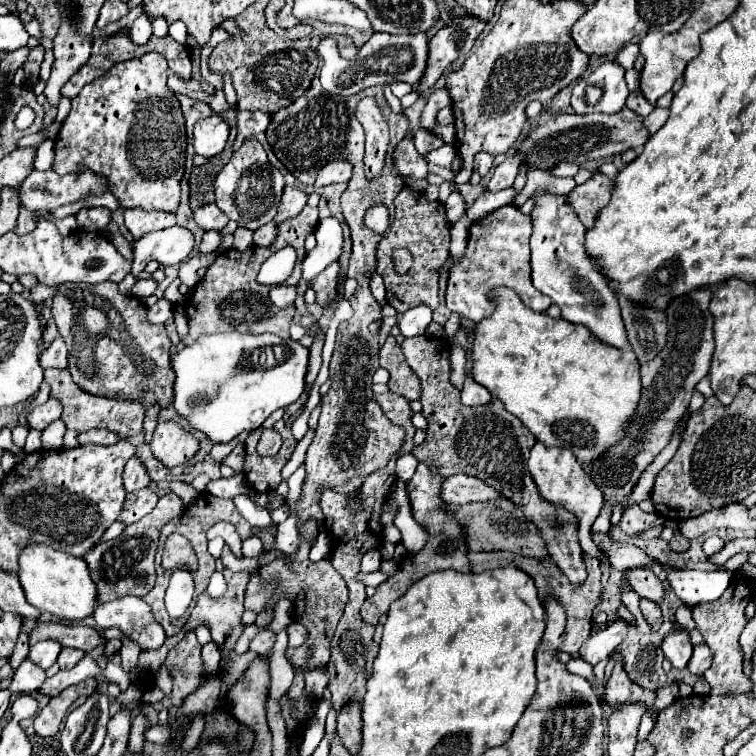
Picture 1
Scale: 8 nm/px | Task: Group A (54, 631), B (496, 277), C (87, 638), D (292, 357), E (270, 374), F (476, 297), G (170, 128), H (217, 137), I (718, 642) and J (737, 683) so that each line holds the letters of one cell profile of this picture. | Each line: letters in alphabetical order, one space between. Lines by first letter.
A C
B F
D E
G
H
I J

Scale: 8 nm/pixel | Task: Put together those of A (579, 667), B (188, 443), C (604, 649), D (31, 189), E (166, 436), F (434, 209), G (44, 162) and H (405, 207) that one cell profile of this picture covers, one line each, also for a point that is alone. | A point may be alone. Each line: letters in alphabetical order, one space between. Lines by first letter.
A
B E
C
D
F H
G

